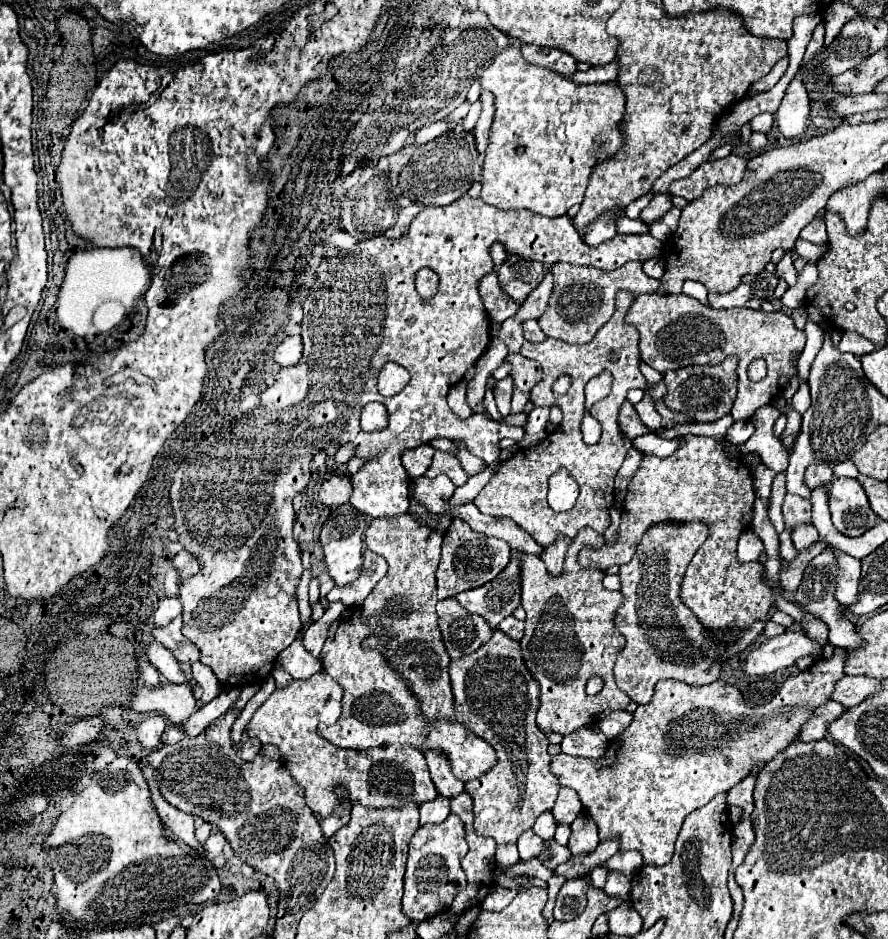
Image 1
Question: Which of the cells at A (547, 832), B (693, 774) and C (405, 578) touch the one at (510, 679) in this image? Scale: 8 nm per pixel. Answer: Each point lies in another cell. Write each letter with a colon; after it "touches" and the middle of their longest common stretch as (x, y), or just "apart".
A: touches (539, 815)
B: touches (553, 772)
C: touches (452, 690)

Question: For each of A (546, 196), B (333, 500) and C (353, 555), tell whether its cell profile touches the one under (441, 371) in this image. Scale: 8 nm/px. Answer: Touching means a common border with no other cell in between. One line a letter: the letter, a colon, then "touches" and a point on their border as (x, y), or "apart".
A: touches (520, 208)
B: touches (352, 488)
C: touches (358, 510)

